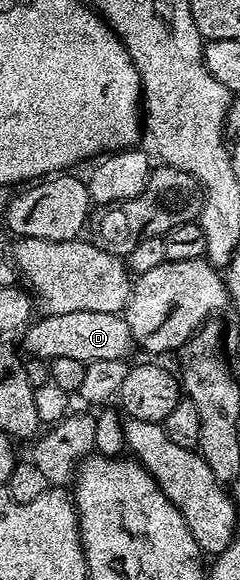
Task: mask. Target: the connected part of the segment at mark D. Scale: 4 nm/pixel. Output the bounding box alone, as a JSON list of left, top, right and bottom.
[22,313,137,364]

